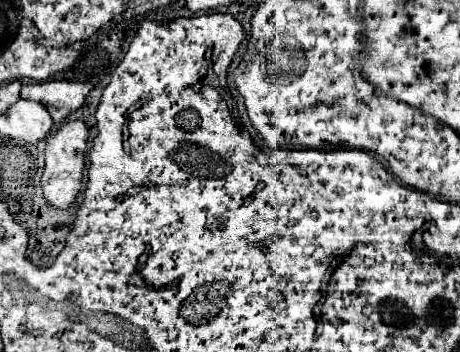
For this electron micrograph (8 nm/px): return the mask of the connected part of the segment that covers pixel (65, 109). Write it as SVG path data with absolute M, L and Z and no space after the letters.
M42 81L42 83L24 83L22 99L38 101L48 107L56 123L64 123L66 117L78 111L88 93L94 89L92 83L72 83L72 81Z

